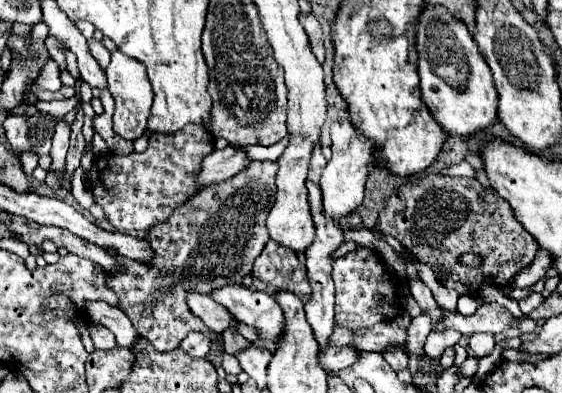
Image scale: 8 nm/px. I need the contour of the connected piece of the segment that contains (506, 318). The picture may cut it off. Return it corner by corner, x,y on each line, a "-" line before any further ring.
484,303
470,317
464,317
460,313
450,313
450,311
444,311
444,315
446,319
440,329
456,329
468,337
474,333
502,333
514,321
512,313
498,303

